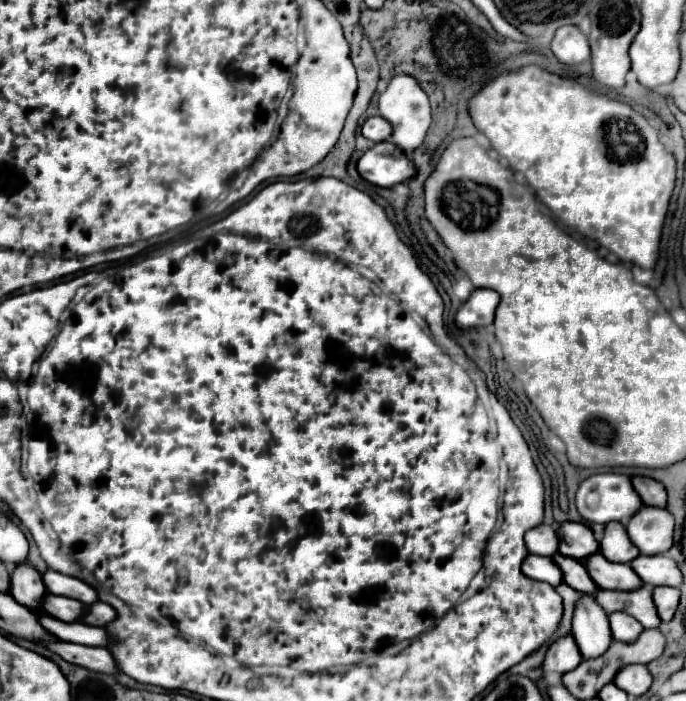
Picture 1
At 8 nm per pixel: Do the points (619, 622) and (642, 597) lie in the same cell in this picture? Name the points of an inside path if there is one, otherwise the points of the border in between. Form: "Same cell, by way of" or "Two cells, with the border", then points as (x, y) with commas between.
Two cells, with the border (609, 614), (615, 613), (616, 611), (623, 611), (629, 613), (632, 617), (635, 617), (645, 628)

